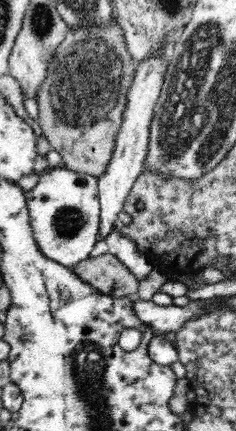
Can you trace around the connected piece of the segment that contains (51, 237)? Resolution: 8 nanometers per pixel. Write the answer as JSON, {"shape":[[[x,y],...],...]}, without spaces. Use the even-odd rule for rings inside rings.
{"shape":[[[54,167],[40,174],[36,187],[25,196],[33,238],[44,257],[65,267],[74,267],[90,258],[100,240],[101,205],[96,177]]]}

